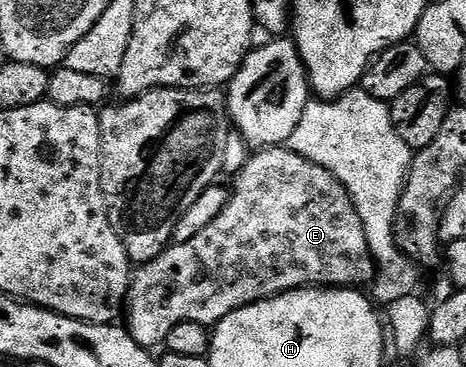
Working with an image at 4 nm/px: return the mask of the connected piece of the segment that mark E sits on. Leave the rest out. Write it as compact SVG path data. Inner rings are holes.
M289 146L264 147L255 150L253 154L254 156L239 169L238 176L234 179L234 191L232 187L232 194L227 198L224 209L212 221L212 225L205 227L201 233L196 233L196 237L192 237L192 241L174 243L167 247L151 263L141 264L131 274L130 291L126 294L124 304L124 326L142 347L154 349L157 343L158 346L165 344L168 333L172 333L172 329L176 329L176 325L180 325L184 321L199 323L210 329L213 328L215 323L218 323L224 317L228 317L228 313L232 313L236 309L252 305L258 299L271 299L274 295L283 295L285 291L294 291L297 287L317 287L321 285L324 287L362 289L365 288L365 283L366 286L373 284L376 278L374 258L370 256L368 237L364 233L360 213L356 213L356 205L352 201L348 189L344 189L344 185L340 185L340 181L336 177L332 177L332 173L328 173L328 169L300 157L300 153L290 150Z

